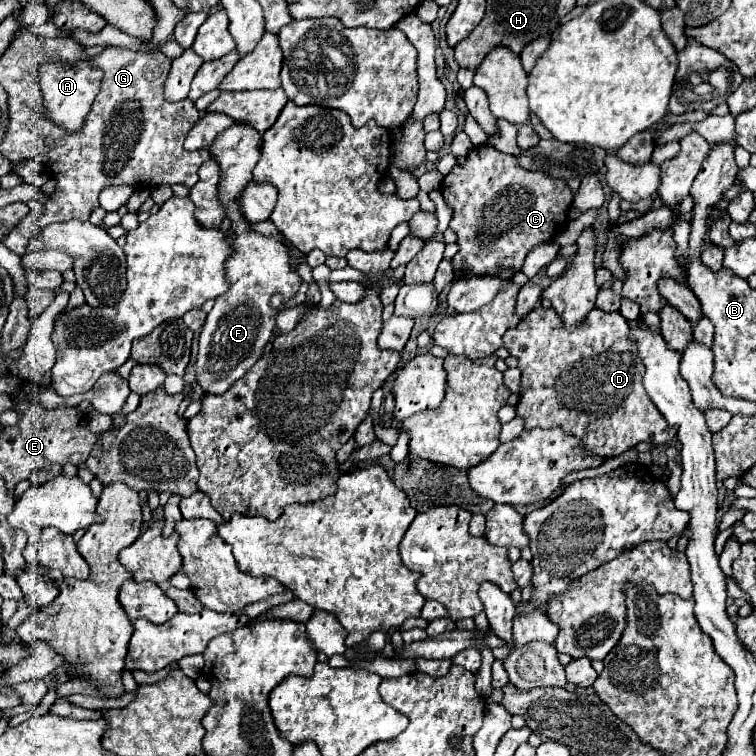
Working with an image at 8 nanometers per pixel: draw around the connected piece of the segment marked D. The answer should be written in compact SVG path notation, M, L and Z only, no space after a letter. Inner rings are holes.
M537 306L529 312L515 328L509 328L503 334L505 348L511 356L519 358L521 384L519 384L519 404L517 416L523 418L525 430L533 428L561 428L571 436L577 436L589 452L601 458L613 458L629 450L639 442L649 442L653 446L665 446L675 434L677 426L669 426L663 414L645 394L641 384L643 362L637 354L635 342L627 338L629 322L621 312L601 312L599 308L591 310L581 326L575 330L565 330L561 318L553 308Z

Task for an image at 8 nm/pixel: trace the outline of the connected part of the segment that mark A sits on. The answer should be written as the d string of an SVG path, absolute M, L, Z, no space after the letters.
M55 60L49 62L49 64L41 64L37 68L37 78L39 78L39 88L41 88L41 94L43 94L43 102L45 102L45 108L47 108L47 114L49 118L75 132L81 128L87 112L91 110L91 102L93 98L97 96L97 90L99 90L99 84L101 84L101 70L99 68L93 68L91 64L61 64Z

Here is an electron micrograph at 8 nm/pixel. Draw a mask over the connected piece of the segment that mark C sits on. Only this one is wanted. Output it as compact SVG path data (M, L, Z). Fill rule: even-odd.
M477 146L467 154L463 166L455 166L441 182L441 194L445 204L453 210L449 228L457 234L459 252L453 256L453 270L467 270L465 278L495 274L499 268L521 270L527 254L541 244L553 242L569 222L569 208L573 192L565 180L551 180L543 172L531 172L517 166L511 154L499 152L493 146Z

